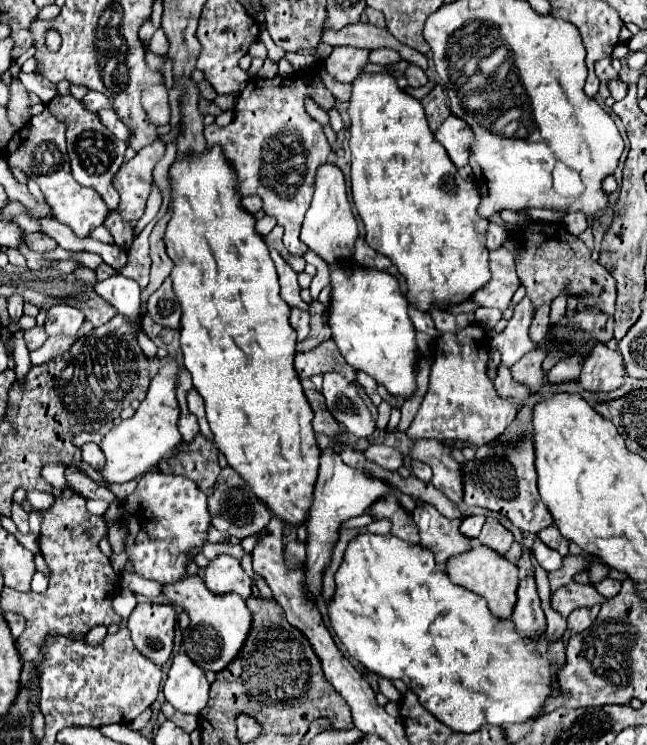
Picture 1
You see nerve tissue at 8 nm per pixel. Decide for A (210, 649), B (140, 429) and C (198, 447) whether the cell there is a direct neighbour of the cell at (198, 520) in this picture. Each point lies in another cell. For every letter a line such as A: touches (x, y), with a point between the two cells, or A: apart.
A: touches (173, 582)
B: touches (146, 472)
C: touches (194, 481)

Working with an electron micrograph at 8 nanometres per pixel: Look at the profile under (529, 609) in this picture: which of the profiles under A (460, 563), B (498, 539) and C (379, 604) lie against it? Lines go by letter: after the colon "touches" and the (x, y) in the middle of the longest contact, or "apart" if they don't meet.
A: touches (516, 599)
B: apart
C: touches (520, 634)

